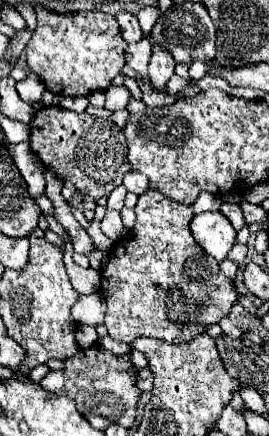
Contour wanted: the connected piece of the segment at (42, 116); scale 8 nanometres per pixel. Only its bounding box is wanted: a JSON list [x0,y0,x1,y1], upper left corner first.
[31,106,131,200]

